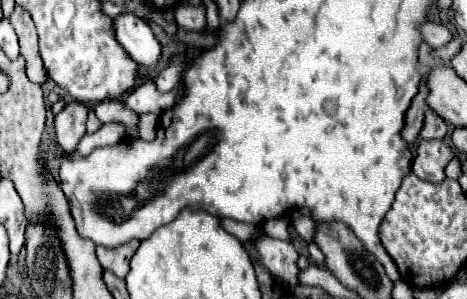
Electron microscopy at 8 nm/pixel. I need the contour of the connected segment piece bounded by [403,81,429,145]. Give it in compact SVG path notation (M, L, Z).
M421 81L417 99L413 99L407 117L405 117L405 129L403 129L403 137L405 141L409 141L409 145L415 143L415 139L419 137L419 131L423 129L423 119L425 119L425 111L427 111L427 95L429 95L429 87L425 87L425 81Z

